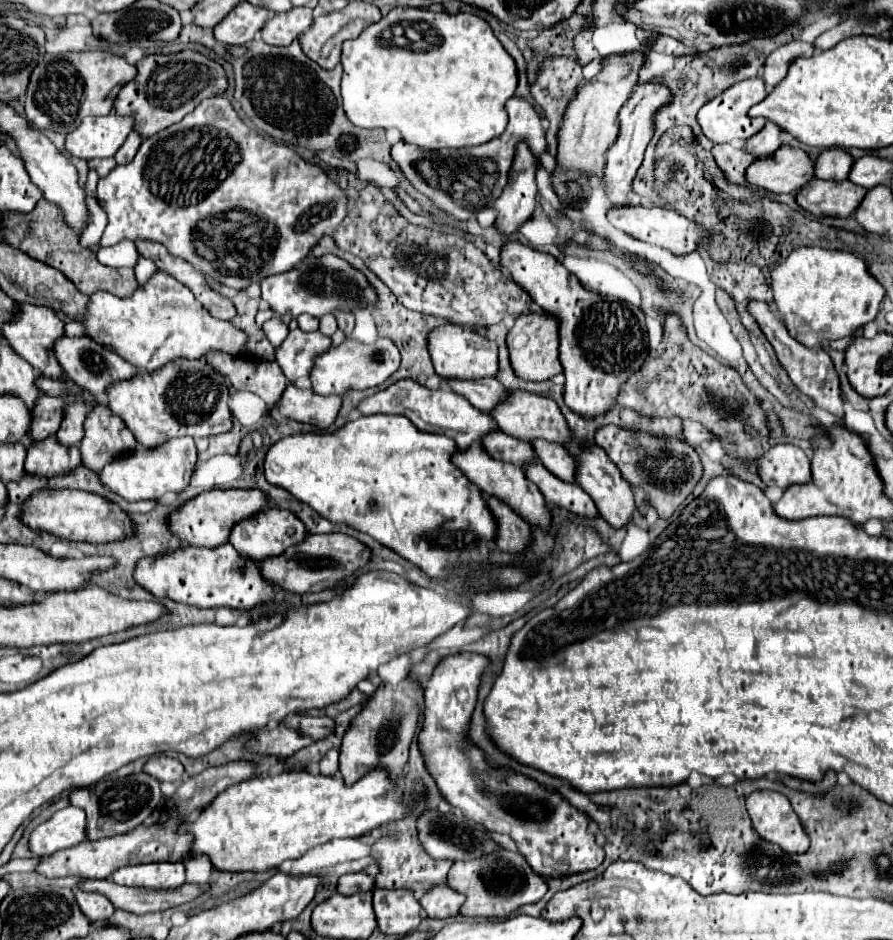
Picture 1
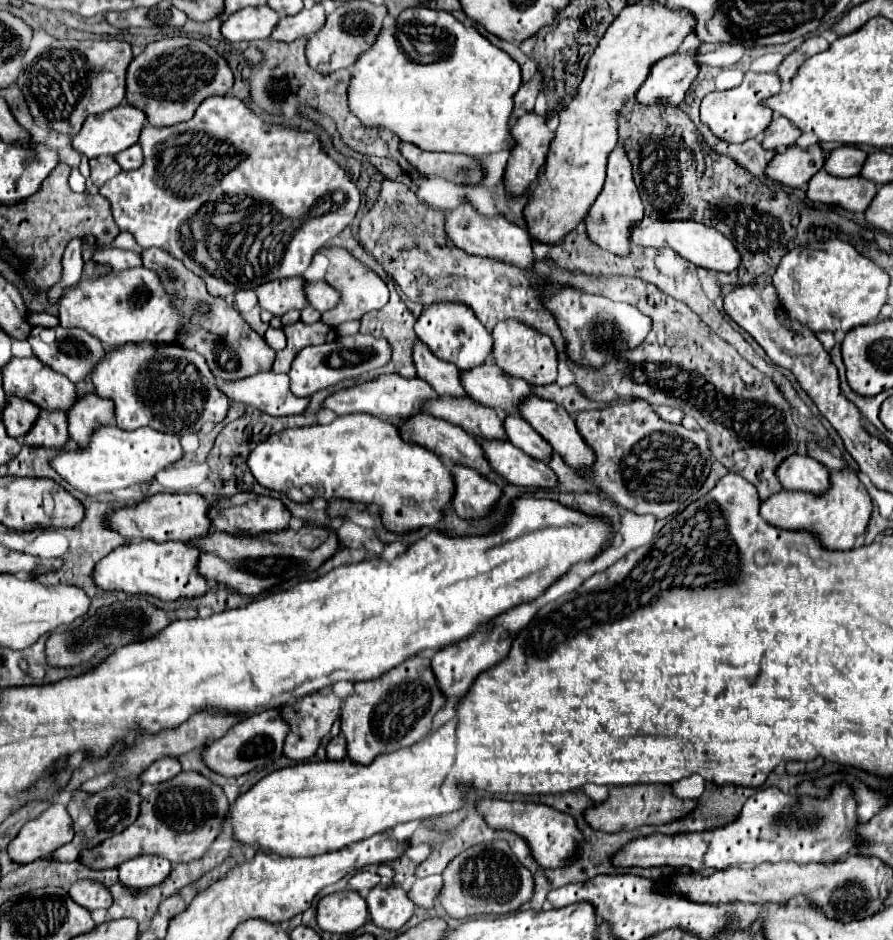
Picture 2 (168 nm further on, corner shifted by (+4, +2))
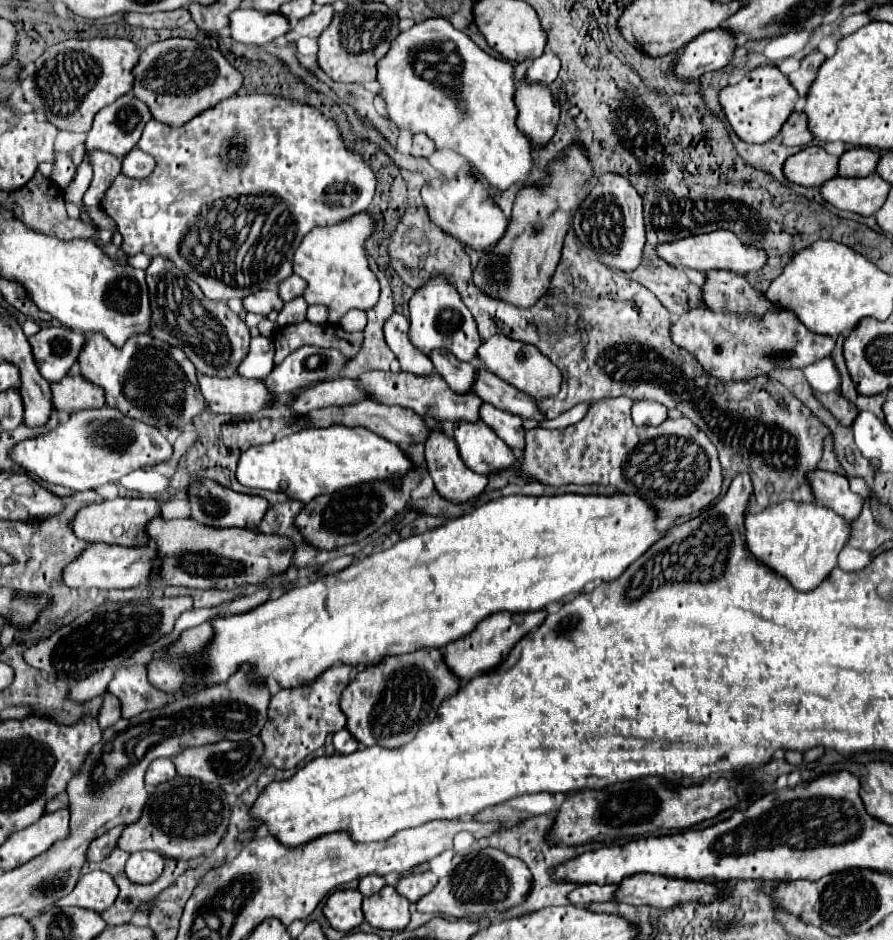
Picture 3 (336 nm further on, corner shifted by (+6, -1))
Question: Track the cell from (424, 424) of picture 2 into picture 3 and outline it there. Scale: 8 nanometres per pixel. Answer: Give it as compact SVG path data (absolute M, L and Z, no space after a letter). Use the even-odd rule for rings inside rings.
M368 401L368 403L358 403L358 407L348 407L348 411L312 411L310 413L312 425L314 427L328 427L328 425L362 425L370 431L374 431L376 435L396 443L398 447L406 447L406 445L424 445L432 433L432 427L414 411L408 411L404 407L388 407L388 405L380 405L376 401Z

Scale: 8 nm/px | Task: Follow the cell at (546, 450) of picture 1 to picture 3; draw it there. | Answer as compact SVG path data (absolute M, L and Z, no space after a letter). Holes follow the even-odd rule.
M484 403L484 411L480 411L482 421L492 427L492 431L510 447L510 449L518 449L524 451L526 443L524 443L524 425L522 425L522 417L512 415L508 411L500 411L488 403Z

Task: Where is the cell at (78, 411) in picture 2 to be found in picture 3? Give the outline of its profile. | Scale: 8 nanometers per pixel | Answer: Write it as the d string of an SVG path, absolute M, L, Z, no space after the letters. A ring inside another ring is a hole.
M68 377L52 383L52 401L58 411L72 415L76 411L104 407L104 389L82 377Z

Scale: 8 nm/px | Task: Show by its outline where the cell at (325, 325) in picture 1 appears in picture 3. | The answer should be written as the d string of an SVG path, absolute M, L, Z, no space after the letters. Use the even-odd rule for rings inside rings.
M368 213L354 215L354 219L338 223L336 227L316 227L304 237L302 245L294 255L294 273L308 281L308 291L304 293L304 299L310 305L320 303L328 307L328 323L340 323L340 319L350 309L368 311L380 299L380 283L370 271L364 255L364 241L370 237L372 227L374 221Z

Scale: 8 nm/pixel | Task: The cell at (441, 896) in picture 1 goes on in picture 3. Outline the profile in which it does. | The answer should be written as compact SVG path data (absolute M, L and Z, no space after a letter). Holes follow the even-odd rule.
M430 871L426 873L414 873L414 875L406 875L398 881L396 885L396 891L400 895L404 895L410 903L416 903L420 897L428 895L438 883L438 877Z

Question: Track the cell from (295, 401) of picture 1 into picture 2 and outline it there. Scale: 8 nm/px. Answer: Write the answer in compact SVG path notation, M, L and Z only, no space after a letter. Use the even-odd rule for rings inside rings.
M258 372L242 380L222 380L218 382L218 388L230 402L254 406L270 416L302 414L308 406L308 400L302 400L290 392L286 374Z

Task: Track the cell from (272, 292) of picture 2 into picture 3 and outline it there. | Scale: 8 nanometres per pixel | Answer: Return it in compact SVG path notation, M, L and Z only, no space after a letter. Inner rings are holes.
M258 291L244 297L244 307L252 313L268 315L270 311L282 311L284 301L280 299L278 291Z

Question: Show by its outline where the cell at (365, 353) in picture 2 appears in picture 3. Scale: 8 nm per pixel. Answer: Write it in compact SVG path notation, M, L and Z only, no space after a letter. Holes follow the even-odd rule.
M306 345L288 355L280 365L276 365L264 379L264 383L268 383L270 391L274 391L276 395L294 393L314 383L334 379L346 367L346 363L348 359L340 349Z

